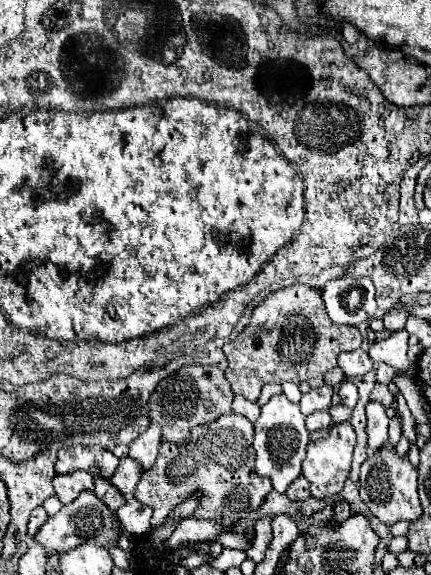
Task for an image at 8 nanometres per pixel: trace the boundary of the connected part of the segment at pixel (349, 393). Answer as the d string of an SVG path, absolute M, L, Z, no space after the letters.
M344 381L344 383L340 385L338 395L340 395L340 399L342 399L342 405L346 405L346 407L350 407L350 409L358 403L358 389L354 389L354 385L352 385L350 381Z

